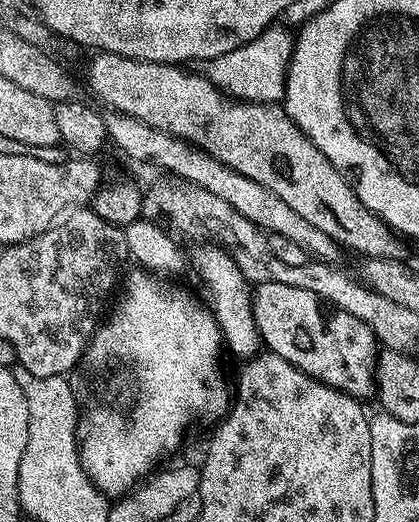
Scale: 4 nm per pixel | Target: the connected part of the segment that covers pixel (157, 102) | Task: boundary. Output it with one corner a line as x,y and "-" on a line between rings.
103,53
97,54
95,58
88,67
88,87
109,107
109,112
129,115
154,130
200,148
234,173
262,185
268,193
278,197
283,205
289,206
298,218
320,230
328,241
341,243
342,246
357,251
360,257
391,259
400,255
398,253
401,240
392,228
360,204
352,191
351,183
340,174
337,167
326,161
324,154
294,126
279,106
230,101
228,96
220,92
203,74
191,75
188,72
191,70
181,69
176,65
139,63
137,59

